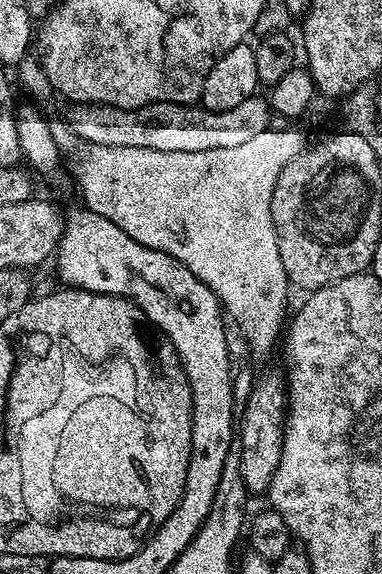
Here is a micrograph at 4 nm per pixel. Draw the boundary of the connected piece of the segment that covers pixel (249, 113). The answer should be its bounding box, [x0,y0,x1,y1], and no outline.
[68,95,271,151]

